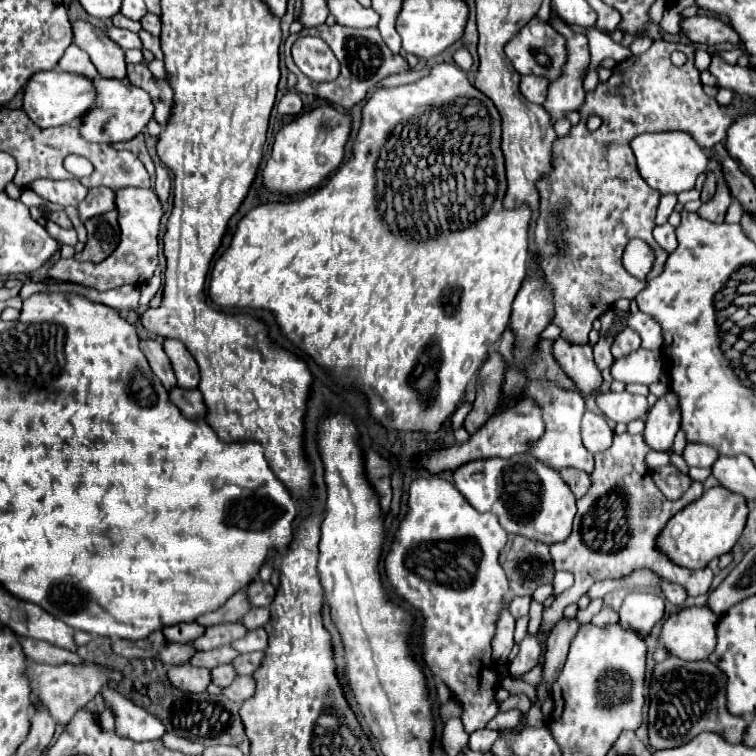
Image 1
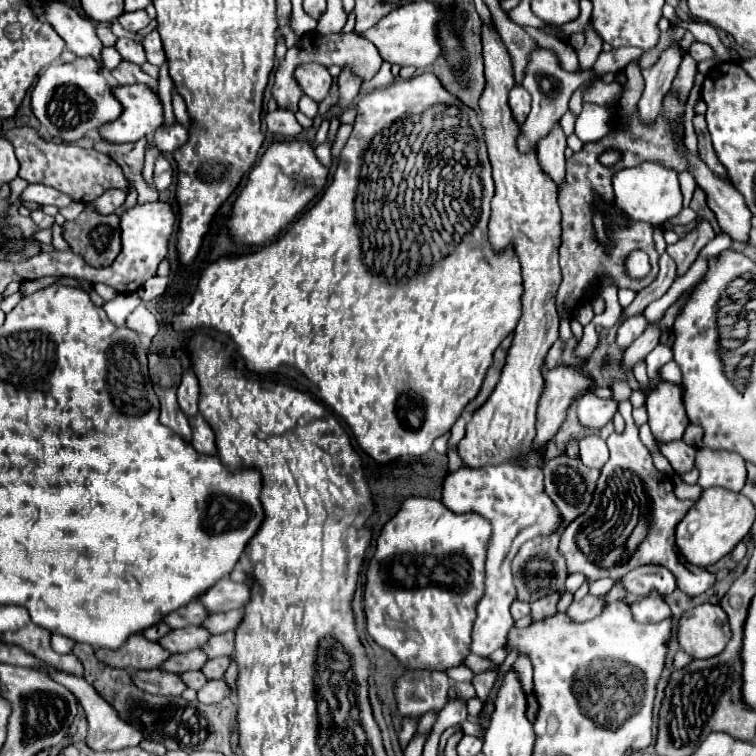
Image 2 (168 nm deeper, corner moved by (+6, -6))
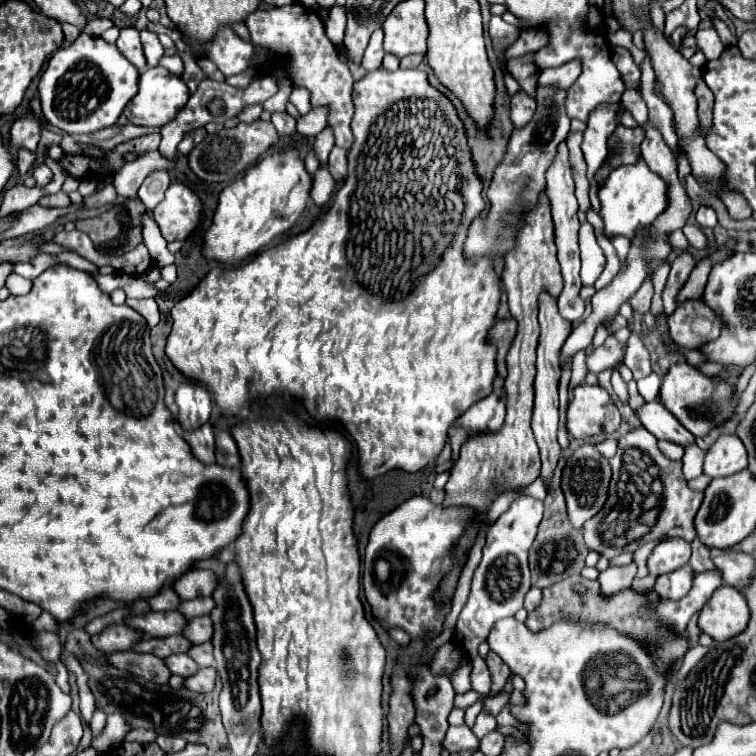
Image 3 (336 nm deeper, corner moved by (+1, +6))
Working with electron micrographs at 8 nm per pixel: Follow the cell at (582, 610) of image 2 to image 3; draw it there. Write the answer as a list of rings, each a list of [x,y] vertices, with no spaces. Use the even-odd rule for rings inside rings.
[[[629,564],[629,566],[611,566],[607,568],[605,572],[599,574],[597,582],[599,582],[599,594],[609,598],[613,596],[615,592],[621,592],[621,590],[627,590],[633,582],[633,576],[637,572],[637,566],[635,564]]]

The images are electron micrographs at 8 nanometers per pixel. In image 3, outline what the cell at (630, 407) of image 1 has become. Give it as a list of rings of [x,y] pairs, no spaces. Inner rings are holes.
[[[587,384],[575,388],[575,398],[567,408],[567,430],[573,438],[615,432],[619,422],[621,414],[605,388]]]

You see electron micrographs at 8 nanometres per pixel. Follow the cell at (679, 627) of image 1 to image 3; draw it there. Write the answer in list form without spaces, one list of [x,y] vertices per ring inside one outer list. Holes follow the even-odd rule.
[[[721,586],[713,592],[711,600],[701,608],[697,626],[713,640],[723,642],[747,626],[747,602],[733,586]]]

